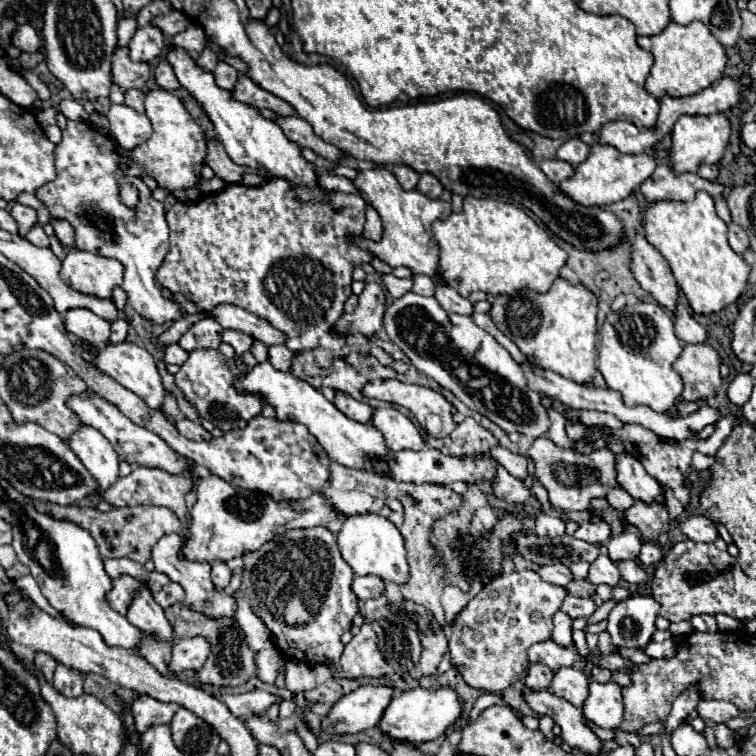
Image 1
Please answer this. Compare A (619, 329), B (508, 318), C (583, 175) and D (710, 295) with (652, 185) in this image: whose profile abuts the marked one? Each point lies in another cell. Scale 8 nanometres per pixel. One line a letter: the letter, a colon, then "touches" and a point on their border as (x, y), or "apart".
A: apart
B: apart
C: touches (647, 177)
D: touches (683, 200)

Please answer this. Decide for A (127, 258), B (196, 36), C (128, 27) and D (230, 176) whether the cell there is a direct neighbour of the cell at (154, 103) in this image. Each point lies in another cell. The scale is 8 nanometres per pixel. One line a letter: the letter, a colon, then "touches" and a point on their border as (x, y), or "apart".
A: touches (131, 158)
B: apart
C: apart
D: touches (206, 152)

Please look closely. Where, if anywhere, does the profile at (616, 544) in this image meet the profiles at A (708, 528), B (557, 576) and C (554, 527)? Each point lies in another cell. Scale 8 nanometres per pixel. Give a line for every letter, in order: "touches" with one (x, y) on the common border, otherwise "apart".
A: apart
B: apart
C: apart

